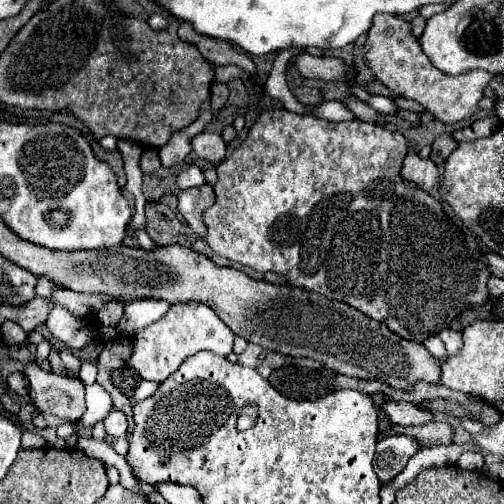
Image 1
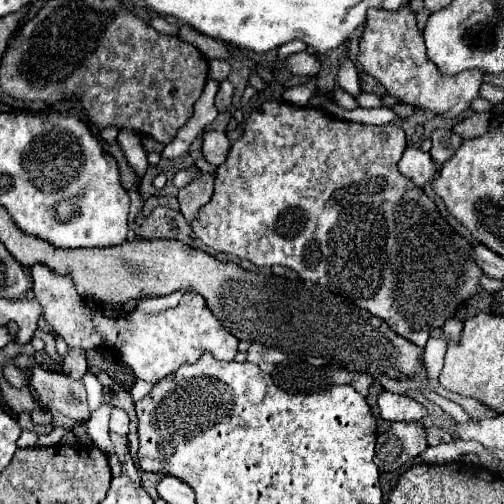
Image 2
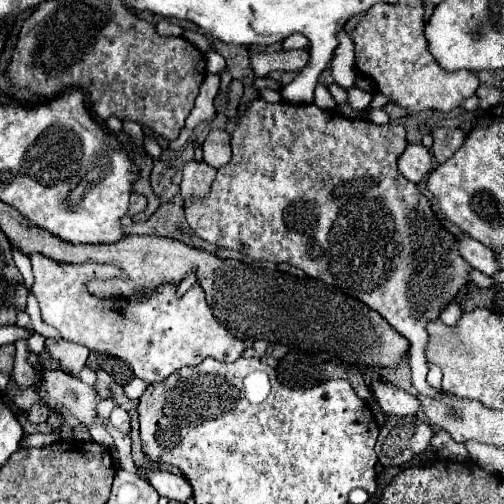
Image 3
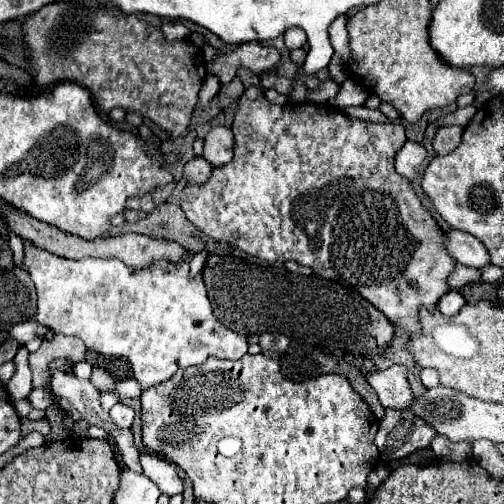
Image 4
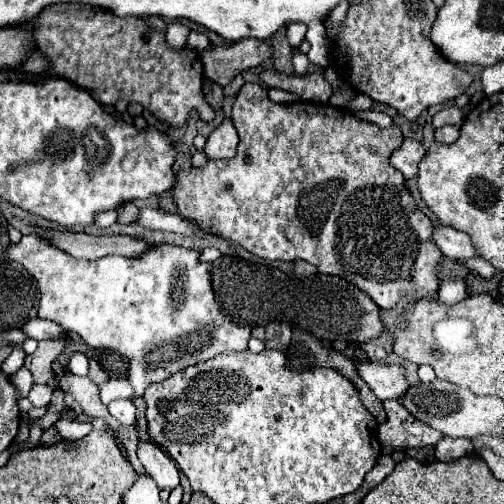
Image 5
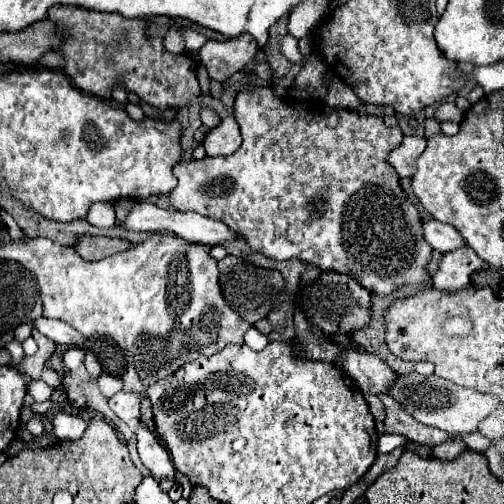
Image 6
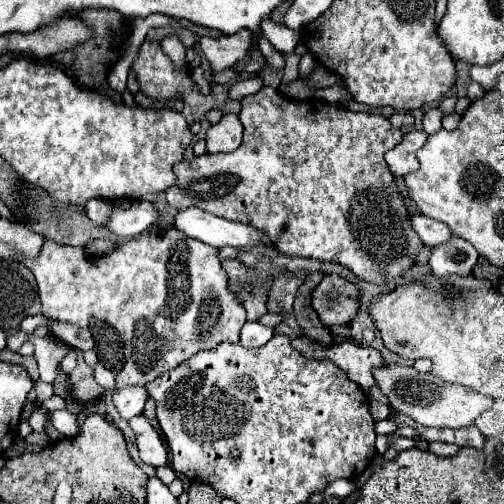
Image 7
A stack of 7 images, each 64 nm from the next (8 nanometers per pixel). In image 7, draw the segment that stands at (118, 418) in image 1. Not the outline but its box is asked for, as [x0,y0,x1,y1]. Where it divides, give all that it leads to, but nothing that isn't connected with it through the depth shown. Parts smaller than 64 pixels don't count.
[112,386,148,420]

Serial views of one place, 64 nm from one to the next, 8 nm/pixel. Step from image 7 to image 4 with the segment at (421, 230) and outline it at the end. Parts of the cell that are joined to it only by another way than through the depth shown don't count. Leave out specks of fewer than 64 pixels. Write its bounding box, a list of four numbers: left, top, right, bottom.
[446,230,492,270]

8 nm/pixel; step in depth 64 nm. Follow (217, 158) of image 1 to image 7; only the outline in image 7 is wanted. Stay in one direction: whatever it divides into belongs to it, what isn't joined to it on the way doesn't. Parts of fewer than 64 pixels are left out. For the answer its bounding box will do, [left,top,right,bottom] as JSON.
[206,114,242,154]

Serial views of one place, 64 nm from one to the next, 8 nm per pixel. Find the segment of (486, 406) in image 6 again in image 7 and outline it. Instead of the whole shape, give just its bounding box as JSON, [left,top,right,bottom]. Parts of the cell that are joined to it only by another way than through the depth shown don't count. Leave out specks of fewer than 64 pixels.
[374,364,492,428]

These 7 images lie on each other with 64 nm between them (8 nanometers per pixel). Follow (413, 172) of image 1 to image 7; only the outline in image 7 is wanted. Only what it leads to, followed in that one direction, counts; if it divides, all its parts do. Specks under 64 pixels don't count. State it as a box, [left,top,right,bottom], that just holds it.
[386,132,426,176]

